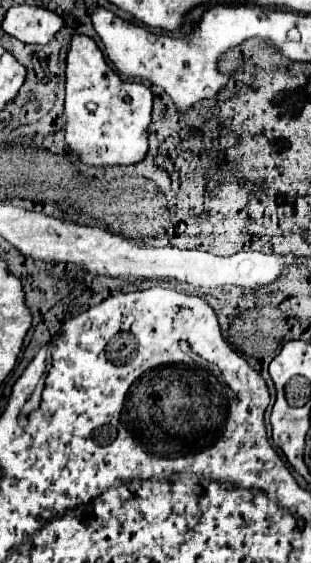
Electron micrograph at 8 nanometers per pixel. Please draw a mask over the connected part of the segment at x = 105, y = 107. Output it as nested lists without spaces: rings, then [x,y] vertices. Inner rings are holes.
[[[74,34],[70,40],[70,50],[66,56],[66,84],[68,84],[68,94],[66,94],[66,104],[64,104],[64,114],[68,118],[66,122],[66,142],[70,150],[90,166],[118,166],[118,164],[136,164],[144,160],[146,150],[148,150],[148,126],[150,126],[150,112],[152,112],[152,92],[148,86],[138,84],[138,82],[124,82],[104,60],[100,48],[96,42],[86,36],[86,34]],[[88,102],[94,102],[98,108],[90,112],[86,108]]]

